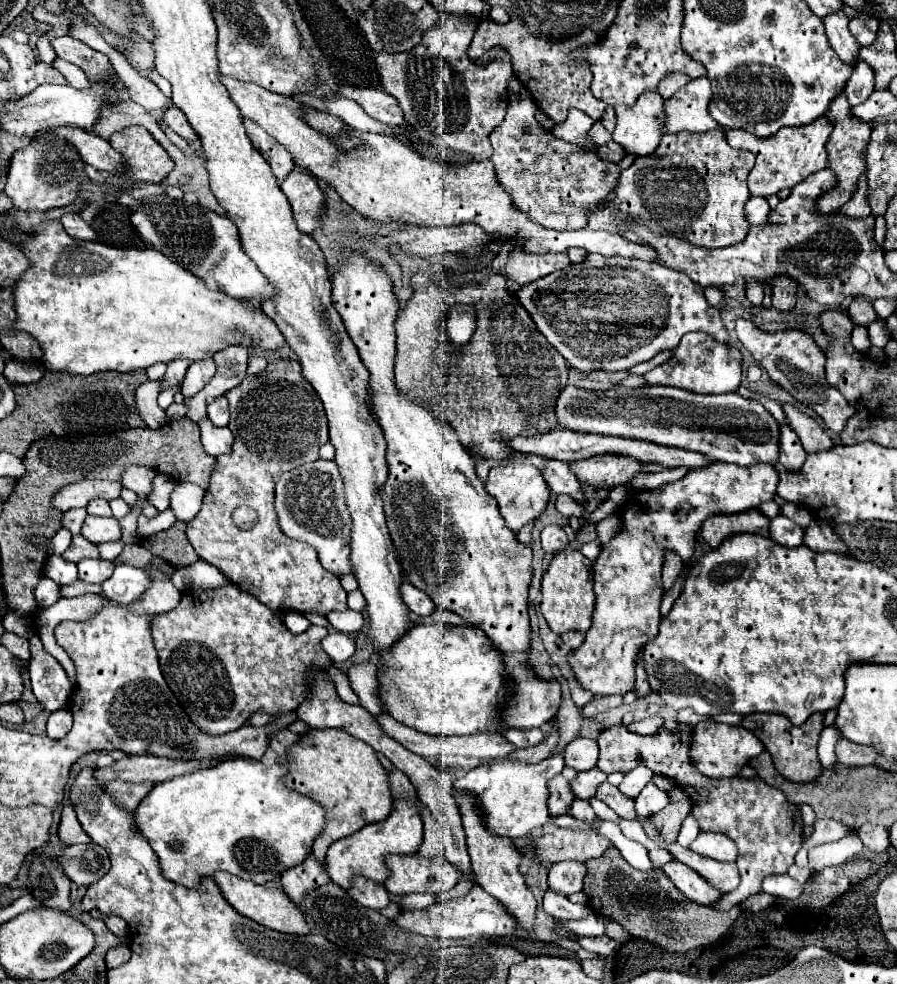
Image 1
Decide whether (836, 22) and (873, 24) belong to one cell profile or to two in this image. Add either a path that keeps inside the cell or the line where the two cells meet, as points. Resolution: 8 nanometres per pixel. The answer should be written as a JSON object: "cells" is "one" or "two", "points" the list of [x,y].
{"cells":"two","points":[[850,20],[849,29],[851,30],[853,37],[856,37],[856,40],[858,41],[858,43],[860,43],[862,47]]}

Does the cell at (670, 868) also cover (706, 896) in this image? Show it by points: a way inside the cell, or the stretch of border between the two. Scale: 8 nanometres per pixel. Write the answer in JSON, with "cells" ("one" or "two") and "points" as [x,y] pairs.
{"cells":"one","points":[[690,877]]}

